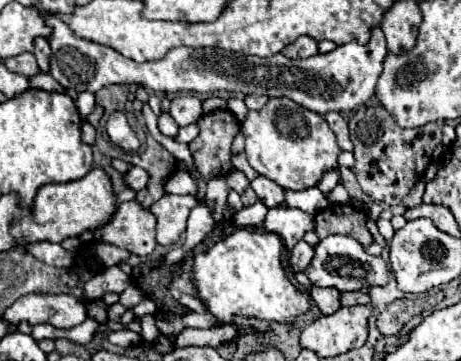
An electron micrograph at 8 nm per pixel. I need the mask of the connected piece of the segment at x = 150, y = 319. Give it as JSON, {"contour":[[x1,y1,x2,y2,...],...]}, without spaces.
{"contour":[[151,314,141,316,141,322,139,324,141,324,141,338,145,342,155,342,157,336,161,334,159,328,157,328,157,324,155,324,155,316,151,316]]}

